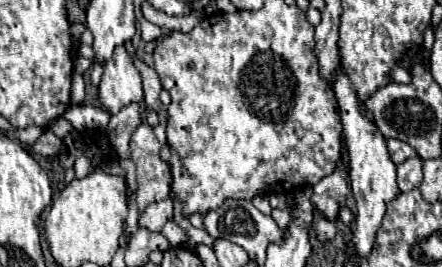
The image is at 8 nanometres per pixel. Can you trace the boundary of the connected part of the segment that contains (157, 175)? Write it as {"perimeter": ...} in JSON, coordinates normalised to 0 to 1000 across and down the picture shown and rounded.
{"perimeter":[[[328,461],[301,491],[292,573],[310,633],[310,775],[319,805],[346,753],[387,730],[387,625],[364,596],[364,528]]]}

